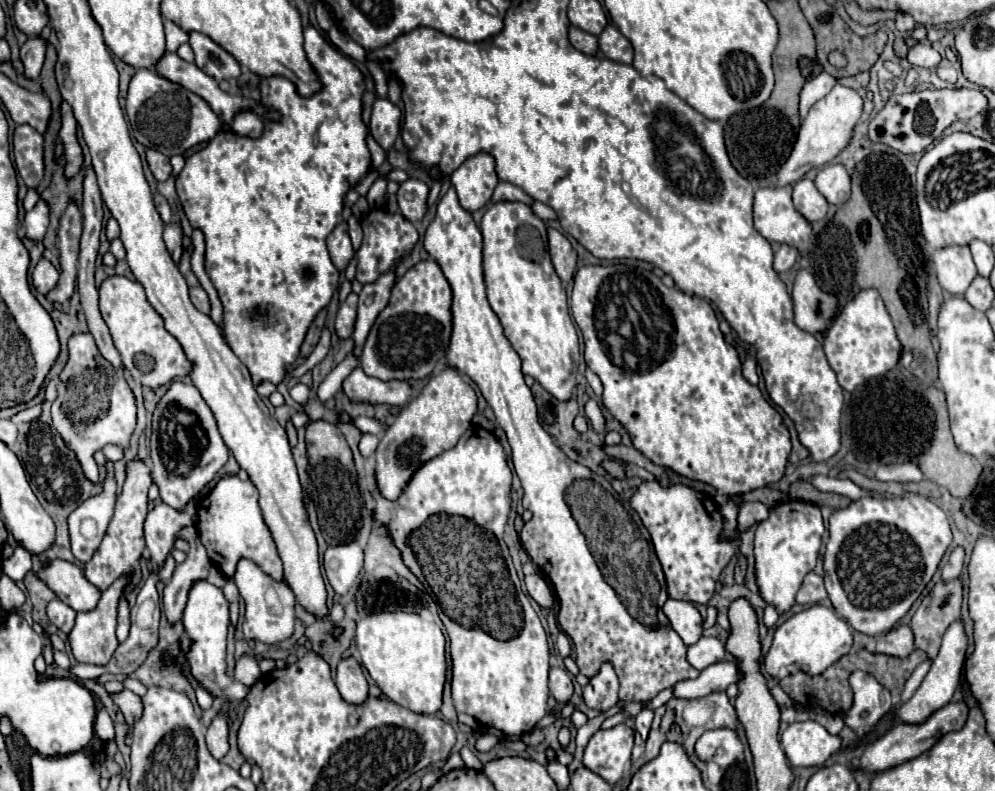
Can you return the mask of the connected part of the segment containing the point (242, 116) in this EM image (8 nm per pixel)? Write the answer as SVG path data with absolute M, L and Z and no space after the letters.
M242 110L234 116L234 120L231 124L232 131L240 134L241 136L258 137L262 132L262 118L258 118L254 112L250 110Z

